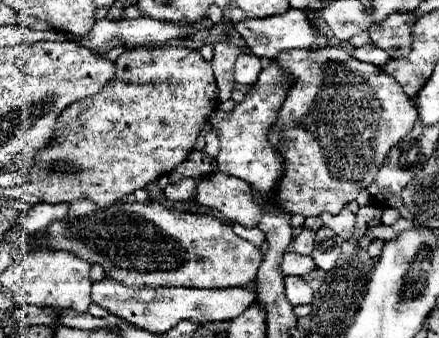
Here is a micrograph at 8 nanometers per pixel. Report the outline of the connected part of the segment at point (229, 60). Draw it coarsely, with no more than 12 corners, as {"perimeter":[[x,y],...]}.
{"perimeter":[[213,44],[213,72],[219,100],[233,92],[233,64],[241,50]]}

